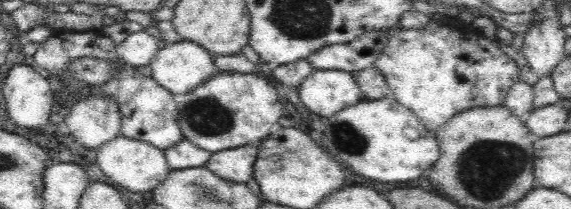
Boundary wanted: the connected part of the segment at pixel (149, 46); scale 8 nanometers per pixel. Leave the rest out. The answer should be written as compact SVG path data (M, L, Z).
M141 29L127 36L124 42L116 46L116 54L121 60L133 67L148 66L157 55L159 42L147 32L147 29Z

